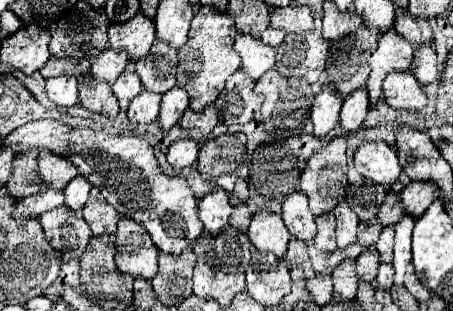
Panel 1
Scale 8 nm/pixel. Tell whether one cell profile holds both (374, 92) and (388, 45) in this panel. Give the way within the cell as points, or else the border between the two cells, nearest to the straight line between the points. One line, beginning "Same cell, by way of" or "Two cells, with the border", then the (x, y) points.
Same cell, by way of (377, 69)

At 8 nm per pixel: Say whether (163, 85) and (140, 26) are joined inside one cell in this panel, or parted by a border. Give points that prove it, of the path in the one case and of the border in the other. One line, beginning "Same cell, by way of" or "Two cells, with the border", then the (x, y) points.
Two cells, with the border (135, 62), (137, 62), (141, 57), (144, 57), (145, 55), (149, 54), (152, 44), (154, 43), (154, 40), (156, 38)

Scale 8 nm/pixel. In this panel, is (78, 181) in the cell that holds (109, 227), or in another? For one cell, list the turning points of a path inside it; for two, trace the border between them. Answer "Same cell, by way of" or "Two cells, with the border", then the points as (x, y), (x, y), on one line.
Two cells, with the border (81, 211), (83, 205), (87, 203), (90, 194), (93, 193)

